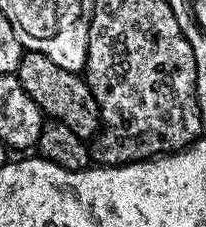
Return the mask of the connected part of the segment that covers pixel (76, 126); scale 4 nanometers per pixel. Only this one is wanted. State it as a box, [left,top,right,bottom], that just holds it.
[17,52,101,139]

